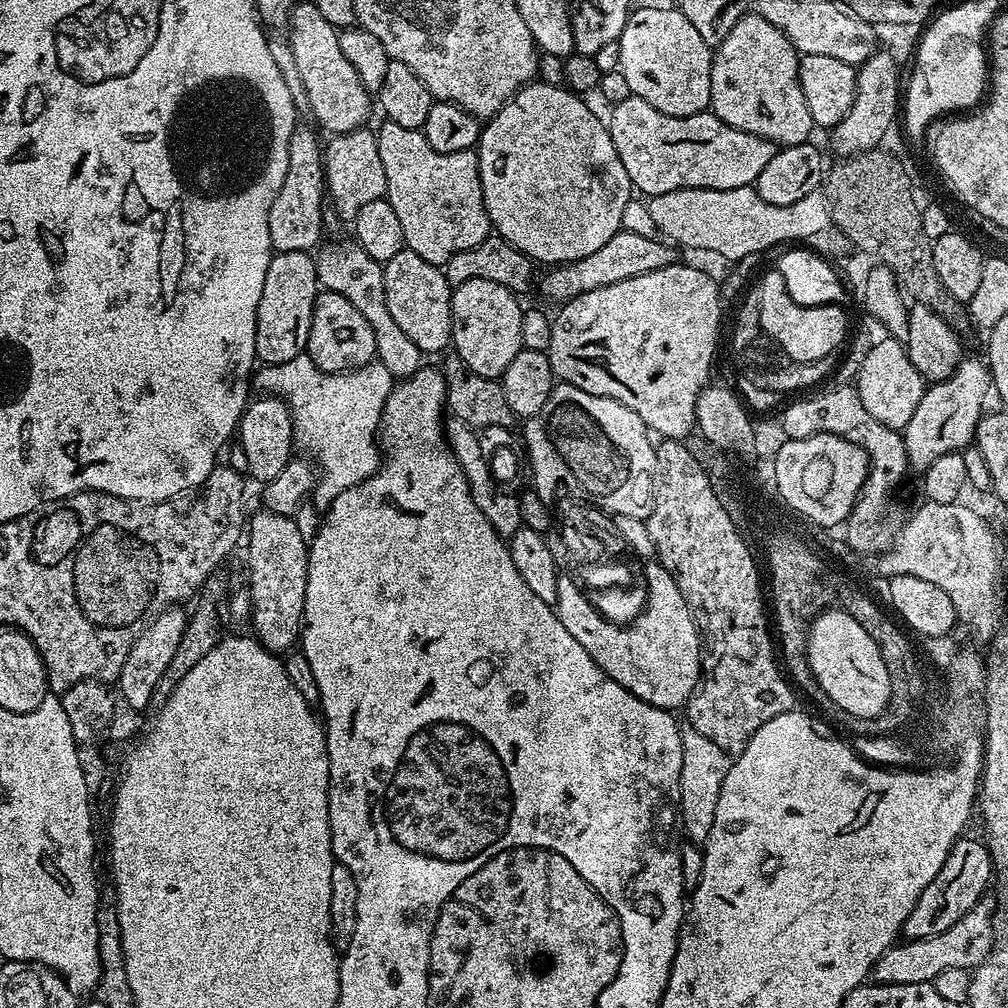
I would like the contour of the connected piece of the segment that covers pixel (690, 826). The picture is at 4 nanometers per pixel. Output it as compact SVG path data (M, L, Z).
M691 730L681 731L682 738L682 774L680 775L680 794L678 797L678 820L684 823L684 832L691 843L703 845L710 834L710 826L714 826L714 809L718 806L718 794L722 794L722 782L726 782L726 774L730 770L732 760L722 746L714 746L710 738Z

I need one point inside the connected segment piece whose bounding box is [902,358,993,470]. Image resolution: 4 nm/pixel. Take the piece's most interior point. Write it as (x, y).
(945, 421)

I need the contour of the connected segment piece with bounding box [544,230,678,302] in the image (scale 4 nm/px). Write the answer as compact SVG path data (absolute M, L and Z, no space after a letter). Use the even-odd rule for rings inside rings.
M621 230L614 234L614 238L610 238L610 242L605 242L598 250L594 250L594 254L586 254L586 258L573 260L570 264L549 267L545 271L548 273L544 276L545 298L556 300L555 302L573 300L578 298L578 294L589 292L598 286L626 282L626 278L638 278L638 274L646 274L650 270L662 270L677 263L677 249L671 243L655 235L652 236L647 236L644 232Z

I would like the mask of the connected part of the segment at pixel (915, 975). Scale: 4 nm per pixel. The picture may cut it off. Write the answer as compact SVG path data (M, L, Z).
M982 898L950 930L942 934L927 936L921 940L905 939L888 948L878 958L874 969L874 980L878 984L930 984L942 970L974 969L988 956L992 948L994 904L991 899Z

